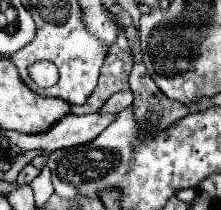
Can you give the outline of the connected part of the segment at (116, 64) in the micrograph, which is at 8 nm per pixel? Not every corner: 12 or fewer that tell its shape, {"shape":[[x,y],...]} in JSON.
{"shape":[[125,33],[103,61],[97,91],[73,115],[95,113],[129,89],[133,55]]}

